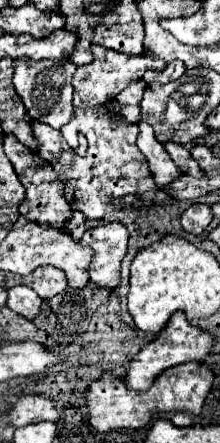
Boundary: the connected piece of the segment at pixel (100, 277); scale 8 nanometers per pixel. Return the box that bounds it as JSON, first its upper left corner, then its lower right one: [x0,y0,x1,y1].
[81,223,129,289]

